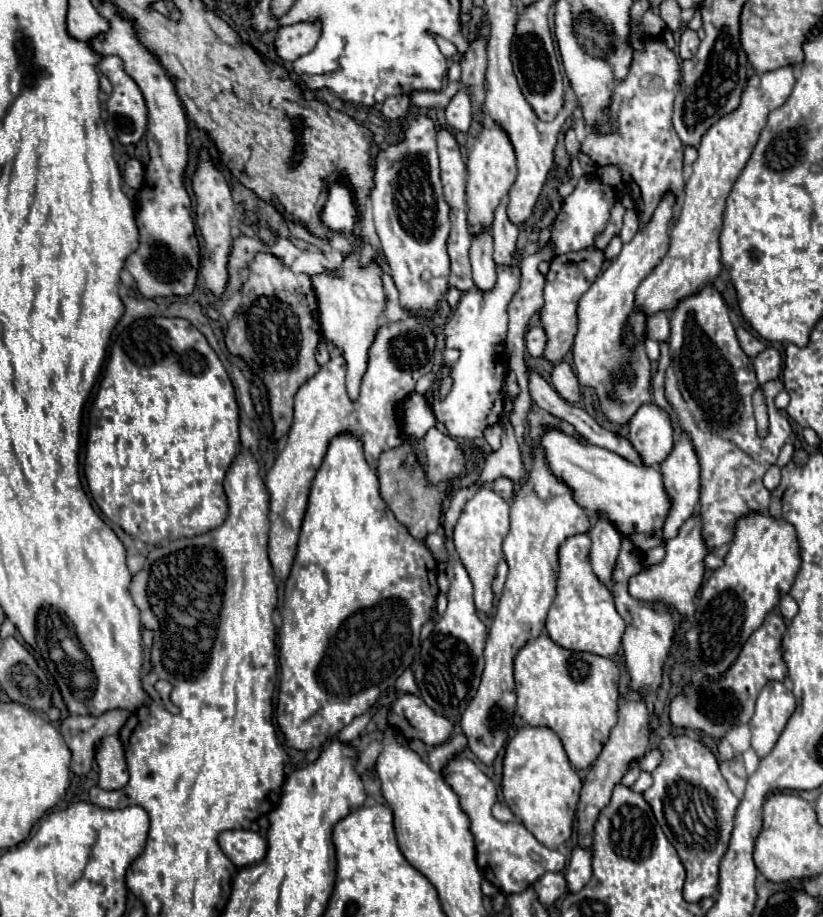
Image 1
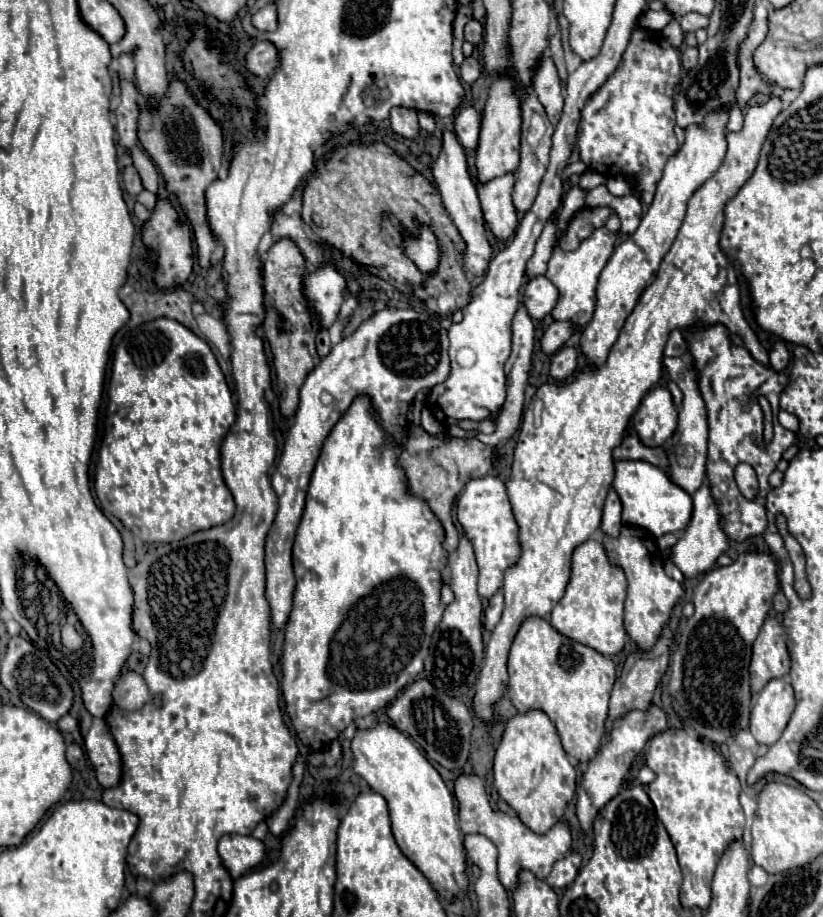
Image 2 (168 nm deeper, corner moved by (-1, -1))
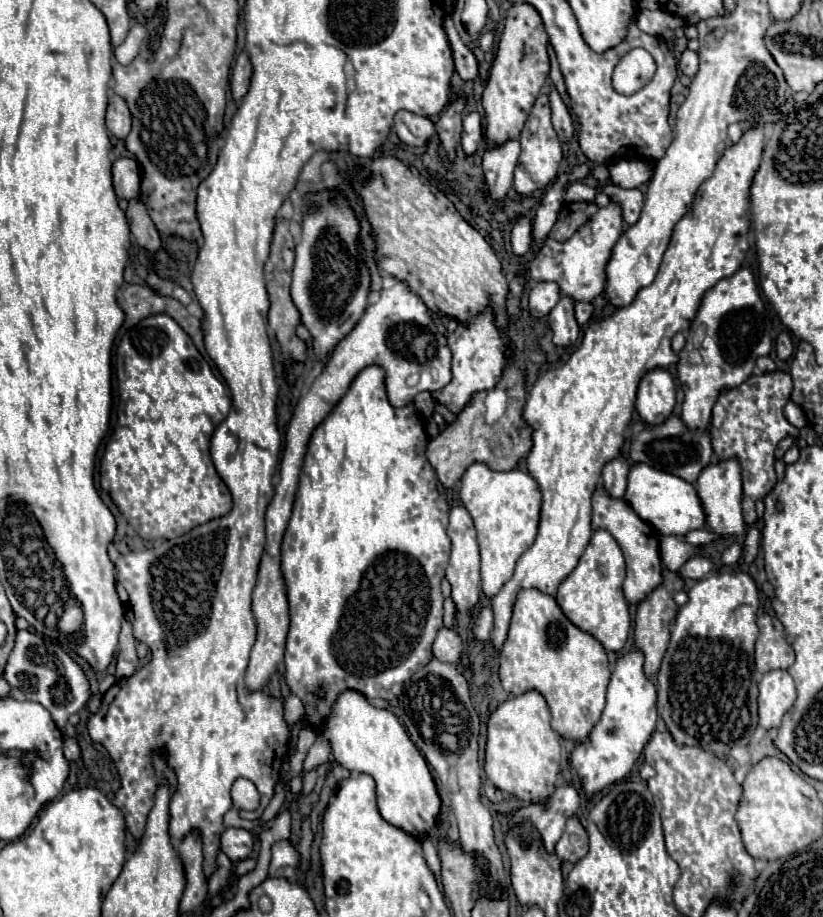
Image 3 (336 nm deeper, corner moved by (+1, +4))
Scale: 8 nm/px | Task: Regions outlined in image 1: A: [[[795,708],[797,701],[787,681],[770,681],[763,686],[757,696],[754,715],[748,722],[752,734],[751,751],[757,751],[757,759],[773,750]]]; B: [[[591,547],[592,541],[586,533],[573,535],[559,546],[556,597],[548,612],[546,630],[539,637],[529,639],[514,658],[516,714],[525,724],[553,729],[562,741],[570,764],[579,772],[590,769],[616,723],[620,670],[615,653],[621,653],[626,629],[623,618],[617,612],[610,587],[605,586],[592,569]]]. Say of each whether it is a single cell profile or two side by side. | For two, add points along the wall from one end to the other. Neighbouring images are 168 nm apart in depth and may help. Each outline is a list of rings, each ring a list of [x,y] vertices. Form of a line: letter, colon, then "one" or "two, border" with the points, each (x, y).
A: one
B: two, border (546, 631), (546, 634), (553, 641), (565, 648), (594, 652), (614, 659)

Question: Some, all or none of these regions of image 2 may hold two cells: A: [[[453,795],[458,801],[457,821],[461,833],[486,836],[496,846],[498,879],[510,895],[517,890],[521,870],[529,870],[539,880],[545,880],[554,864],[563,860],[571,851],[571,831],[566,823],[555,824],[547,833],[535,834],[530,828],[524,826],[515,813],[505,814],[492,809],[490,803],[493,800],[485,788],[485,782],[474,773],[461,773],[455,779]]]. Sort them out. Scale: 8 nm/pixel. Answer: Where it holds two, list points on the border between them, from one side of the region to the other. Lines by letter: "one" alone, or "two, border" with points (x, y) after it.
A: one

